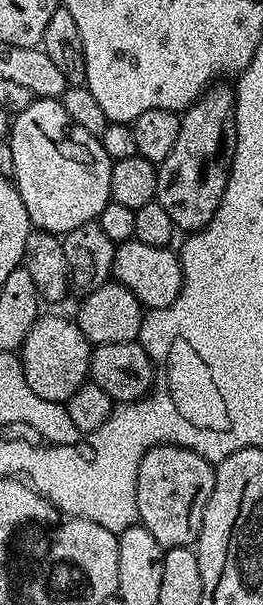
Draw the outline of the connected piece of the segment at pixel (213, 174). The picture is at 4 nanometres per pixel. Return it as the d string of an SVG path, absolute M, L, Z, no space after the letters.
M210 86L209 90L181 115L179 137L175 149L157 169L157 197L155 202L167 209L178 232L202 231L223 201L227 189L229 170L237 144L237 118L235 117L235 91L232 86Z

